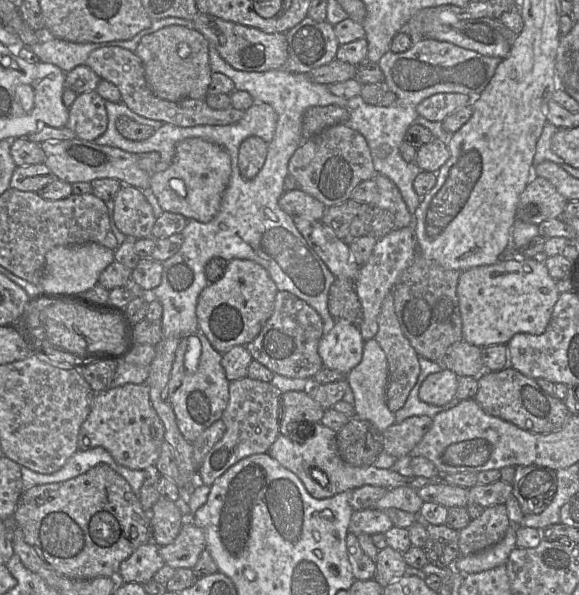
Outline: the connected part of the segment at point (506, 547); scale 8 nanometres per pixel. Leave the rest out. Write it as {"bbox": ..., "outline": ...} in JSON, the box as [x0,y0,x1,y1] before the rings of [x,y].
{"bbox":[453,524,521,574],"outline":[[[512,524],[505,536],[495,545],[476,554],[459,557],[453,564],[453,569],[462,574],[472,574],[493,569],[506,564],[508,557],[516,545],[516,531],[521,525]]]}

